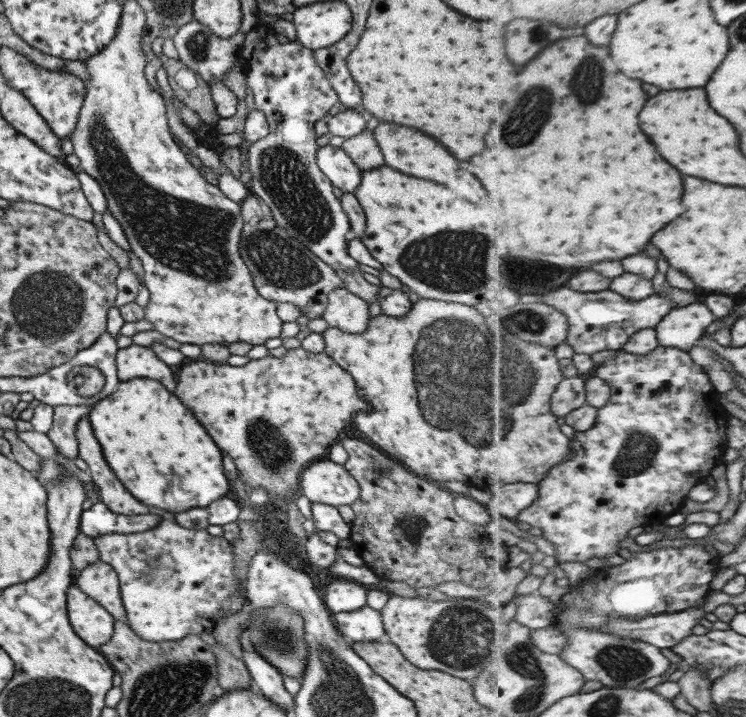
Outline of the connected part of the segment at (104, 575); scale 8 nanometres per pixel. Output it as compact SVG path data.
M99 560L82 568L75 586L81 592L99 603L115 621L125 620L125 611L121 603L118 576L109 564Z

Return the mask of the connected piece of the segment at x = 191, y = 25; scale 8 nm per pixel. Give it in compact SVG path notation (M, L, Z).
M191 20L189 23L181 25L170 40L175 46L178 60L187 69L197 73L207 84L211 84L215 81L221 83L223 73L233 65L236 54L244 42L244 36L245 34L237 32L229 38L217 37L205 25Z

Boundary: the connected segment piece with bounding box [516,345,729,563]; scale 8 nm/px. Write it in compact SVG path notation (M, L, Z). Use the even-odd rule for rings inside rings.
M659 345L646 355L633 354L621 349L617 352L616 357L595 366L595 377L606 380L607 384L611 386L612 395L608 403L598 409L598 419L595 426L592 426L587 432L575 433L572 454L569 455L569 459L549 470L547 477L539 484L539 499L516 518L520 525L532 526L542 531L543 537L555 546L555 557L558 562L585 563L592 558L606 558L606 556L618 552L619 544L628 536L629 530L665 523L671 515L682 508L689 492L704 483L712 476L713 468L722 464L723 450L727 447L729 414L722 406L716 404L718 393L711 377L685 349Z

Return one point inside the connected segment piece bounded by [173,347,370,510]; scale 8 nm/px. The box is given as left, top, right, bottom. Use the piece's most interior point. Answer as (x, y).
(273, 416)

